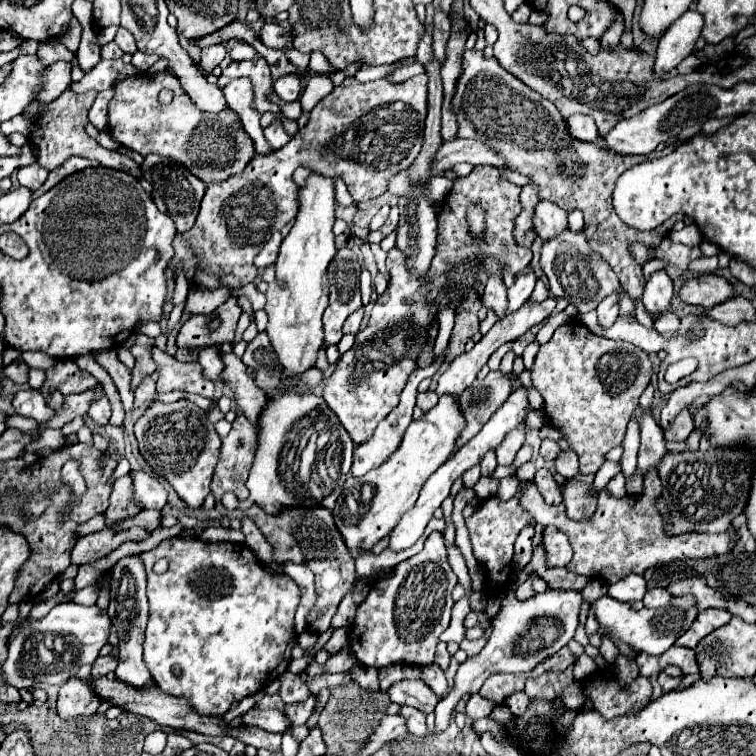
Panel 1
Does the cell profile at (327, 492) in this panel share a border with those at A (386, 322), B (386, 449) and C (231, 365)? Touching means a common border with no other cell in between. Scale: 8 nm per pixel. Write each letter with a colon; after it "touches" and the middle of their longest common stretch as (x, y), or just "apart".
A: touches (338, 419)
B: touches (352, 461)
C: touches (262, 411)

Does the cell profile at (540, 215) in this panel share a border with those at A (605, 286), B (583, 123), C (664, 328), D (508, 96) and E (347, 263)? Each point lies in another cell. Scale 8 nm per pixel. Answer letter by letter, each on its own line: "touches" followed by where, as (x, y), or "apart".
A: touches (556, 236)
B: apart
C: apart
D: touches (554, 204)
E: apart

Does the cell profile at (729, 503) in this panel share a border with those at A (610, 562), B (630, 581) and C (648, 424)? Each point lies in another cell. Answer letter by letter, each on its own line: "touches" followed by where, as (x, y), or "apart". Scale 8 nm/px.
A: touches (693, 531)
B: apart
C: touches (662, 461)

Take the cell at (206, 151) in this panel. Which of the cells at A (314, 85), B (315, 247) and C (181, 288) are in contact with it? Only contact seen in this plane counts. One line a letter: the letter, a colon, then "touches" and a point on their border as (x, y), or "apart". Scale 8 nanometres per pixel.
A: apart
B: apart
C: apart

